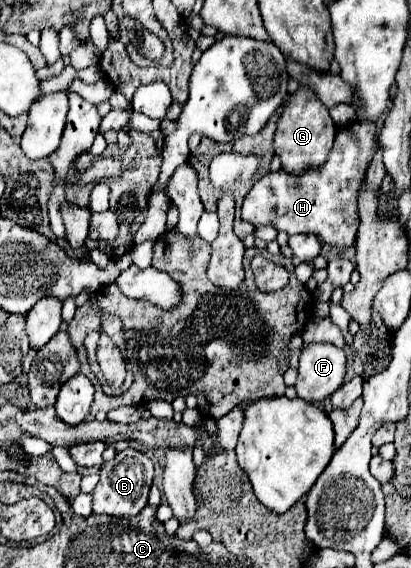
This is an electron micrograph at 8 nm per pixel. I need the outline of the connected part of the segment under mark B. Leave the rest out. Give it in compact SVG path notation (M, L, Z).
M123 449L115 459L103 463L99 483L93 489L93 513L109 513L115 517L133 517L147 505L147 495L153 479L153 463L147 455L135 449Z

